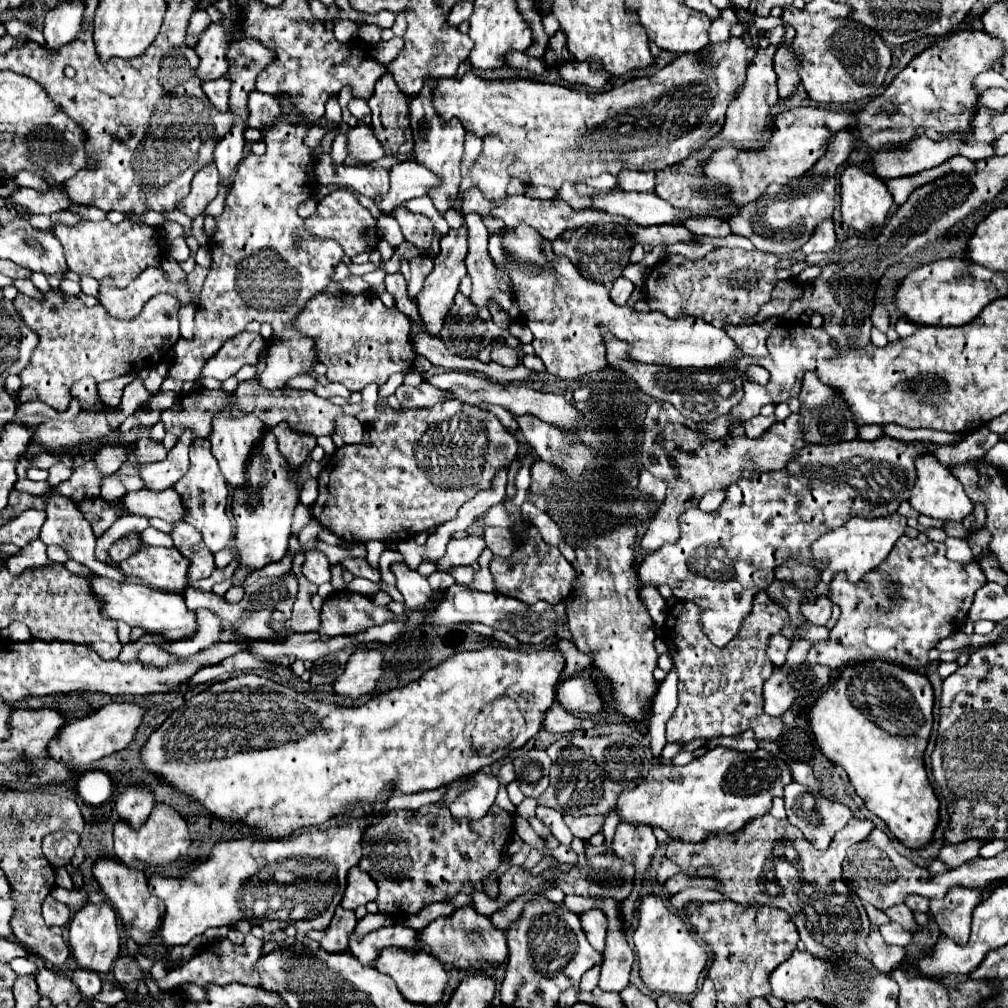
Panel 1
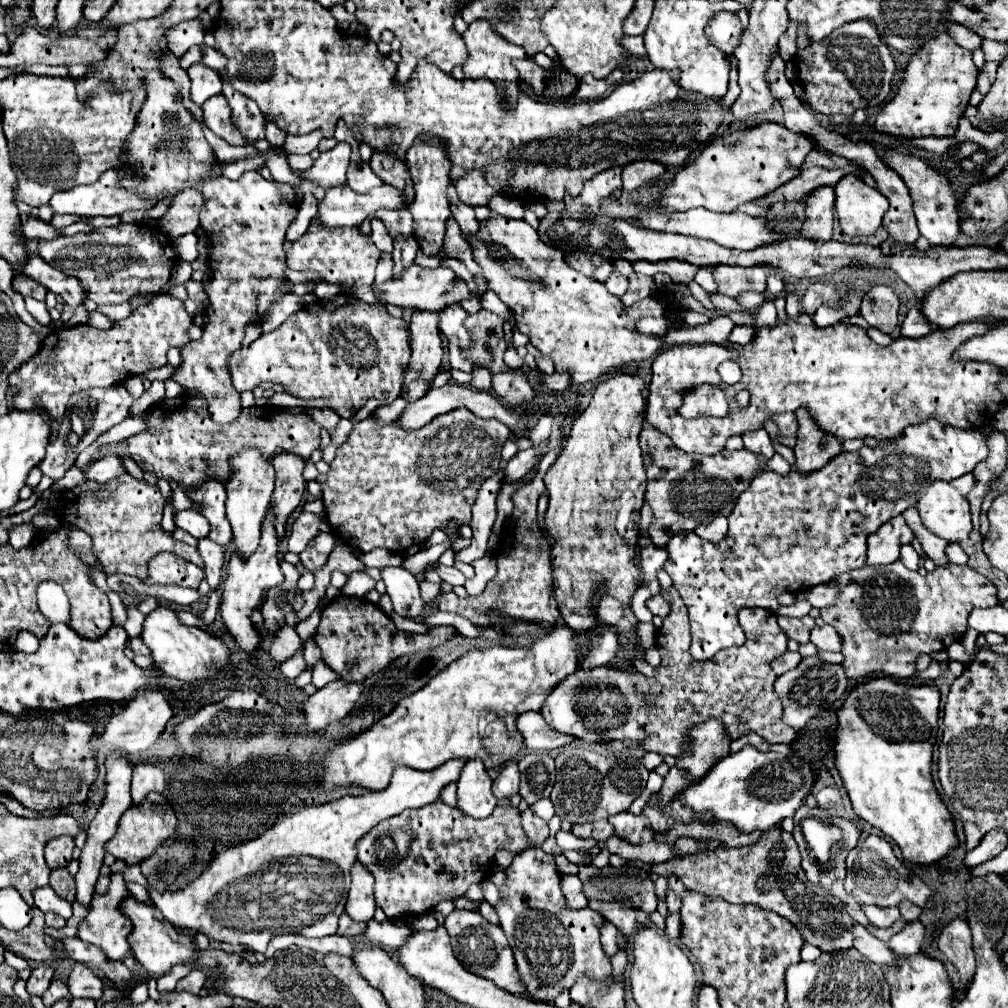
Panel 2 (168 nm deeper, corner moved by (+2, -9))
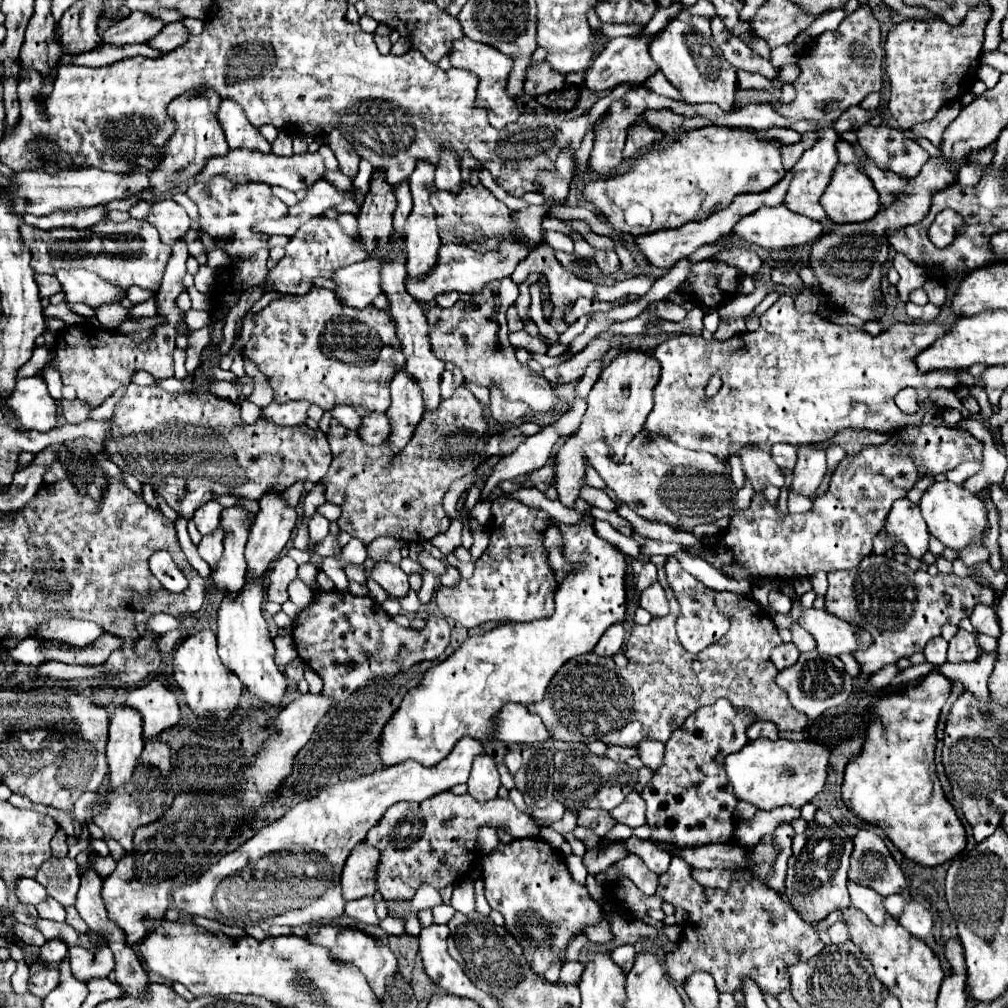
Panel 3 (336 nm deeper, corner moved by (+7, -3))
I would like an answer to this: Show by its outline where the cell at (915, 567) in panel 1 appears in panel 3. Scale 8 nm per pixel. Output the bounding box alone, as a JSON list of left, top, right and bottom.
[824,554,996,676]

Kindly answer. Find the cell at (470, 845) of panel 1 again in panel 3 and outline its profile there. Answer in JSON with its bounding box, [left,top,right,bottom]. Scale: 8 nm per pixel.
[364,792,538,898]

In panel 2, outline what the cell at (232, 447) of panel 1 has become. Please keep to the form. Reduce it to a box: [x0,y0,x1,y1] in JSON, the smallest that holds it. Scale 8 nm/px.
[225,448,275,556]

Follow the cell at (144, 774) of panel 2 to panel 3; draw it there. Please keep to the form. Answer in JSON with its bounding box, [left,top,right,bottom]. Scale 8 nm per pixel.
[138,742,170,776]

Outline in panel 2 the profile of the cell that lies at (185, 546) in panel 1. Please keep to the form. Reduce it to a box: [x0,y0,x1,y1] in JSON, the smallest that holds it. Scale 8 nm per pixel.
[197,538,225,588]

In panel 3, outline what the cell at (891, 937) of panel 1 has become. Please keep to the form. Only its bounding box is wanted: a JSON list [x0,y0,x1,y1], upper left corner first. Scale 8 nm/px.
[898,900,932,938]

